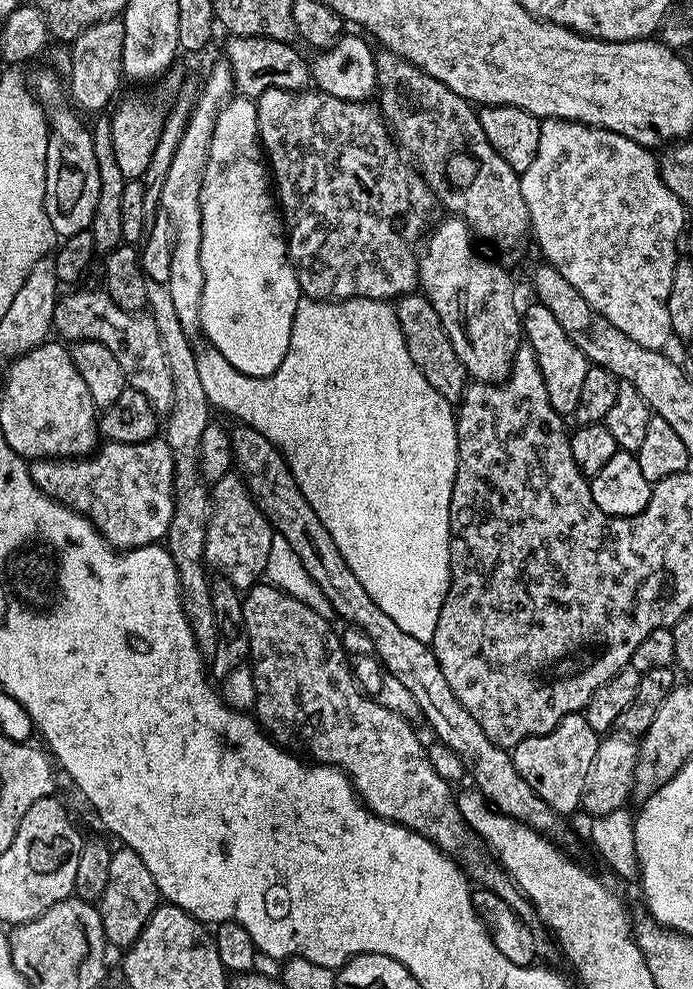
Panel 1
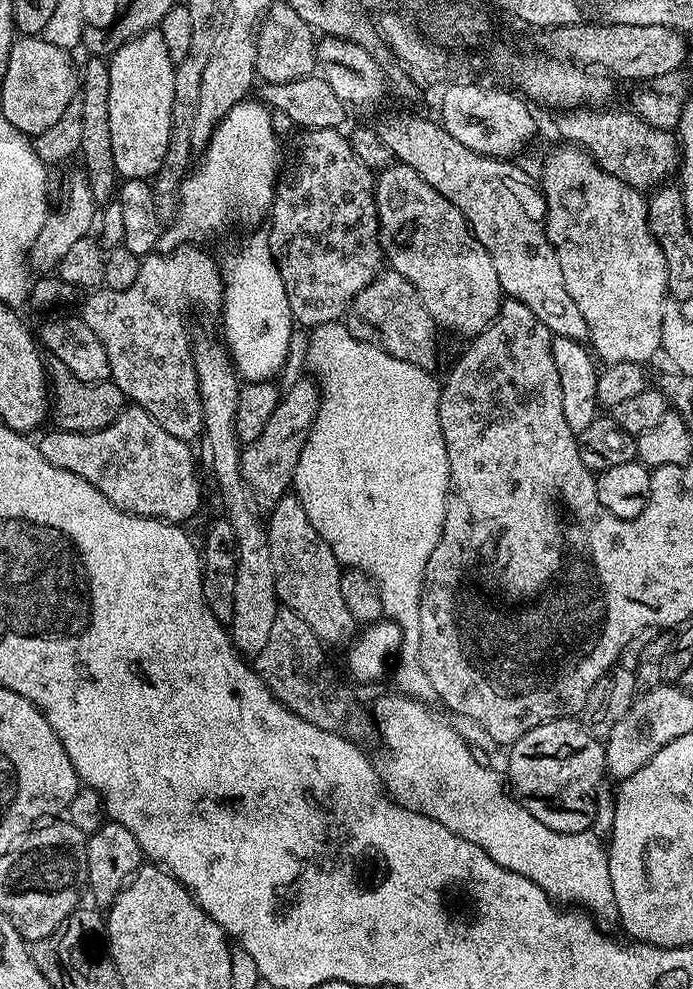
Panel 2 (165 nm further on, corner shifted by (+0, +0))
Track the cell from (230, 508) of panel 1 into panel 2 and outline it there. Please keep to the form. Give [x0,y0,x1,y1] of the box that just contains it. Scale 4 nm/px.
[240,379,320,510]

